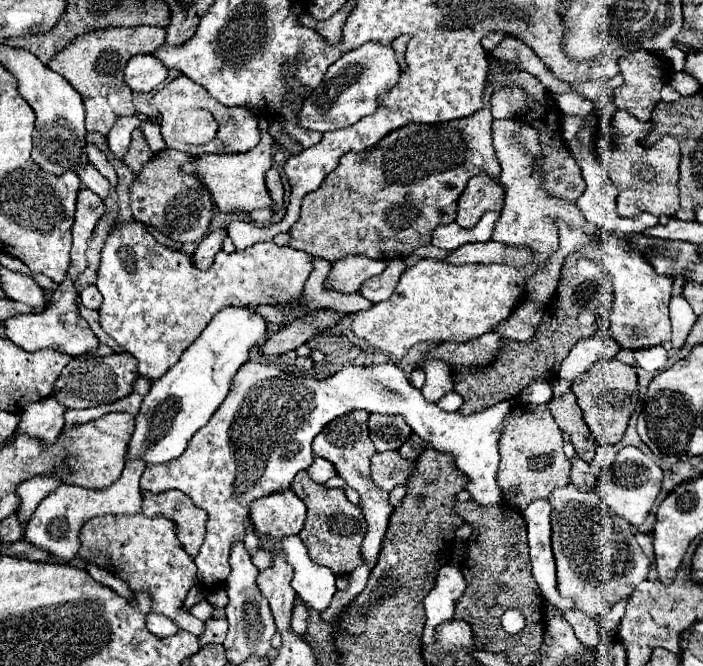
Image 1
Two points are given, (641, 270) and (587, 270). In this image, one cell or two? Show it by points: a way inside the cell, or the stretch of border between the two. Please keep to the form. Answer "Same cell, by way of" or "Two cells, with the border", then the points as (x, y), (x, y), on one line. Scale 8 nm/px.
Two cells, with the border (575, 253), (581, 254), (588, 260), (601, 263), (603, 269), (611, 276), (613, 286)

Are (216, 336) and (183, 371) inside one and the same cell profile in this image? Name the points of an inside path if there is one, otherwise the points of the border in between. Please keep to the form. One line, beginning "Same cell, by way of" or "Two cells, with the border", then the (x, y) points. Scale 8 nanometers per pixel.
Same cell, by way of (203, 354)

